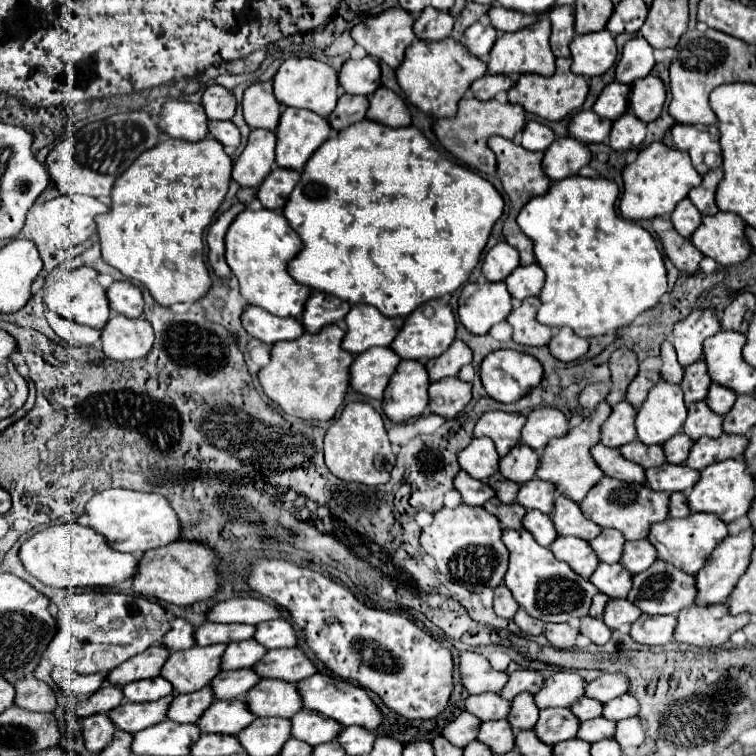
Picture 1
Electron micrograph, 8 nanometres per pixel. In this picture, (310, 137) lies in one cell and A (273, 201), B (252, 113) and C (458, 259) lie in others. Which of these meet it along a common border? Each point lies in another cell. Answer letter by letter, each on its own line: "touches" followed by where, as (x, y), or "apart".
A: touches (287, 168)
B: touches (278, 118)
C: touches (315, 151)

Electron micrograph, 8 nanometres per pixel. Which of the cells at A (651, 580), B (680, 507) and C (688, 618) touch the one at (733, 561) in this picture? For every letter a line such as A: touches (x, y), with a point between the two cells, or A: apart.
A: touches (696, 588)
B: apart
C: touches (710, 603)

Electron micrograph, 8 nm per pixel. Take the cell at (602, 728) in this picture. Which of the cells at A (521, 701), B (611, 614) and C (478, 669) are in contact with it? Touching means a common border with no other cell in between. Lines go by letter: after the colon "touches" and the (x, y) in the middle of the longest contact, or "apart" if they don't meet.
A: apart
B: apart
C: apart

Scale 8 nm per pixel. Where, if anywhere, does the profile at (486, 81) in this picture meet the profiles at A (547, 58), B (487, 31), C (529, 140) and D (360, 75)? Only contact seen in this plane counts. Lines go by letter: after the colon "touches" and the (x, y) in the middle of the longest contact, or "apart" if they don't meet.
A: touches (500, 73)
B: apart
C: apart
D: apart

